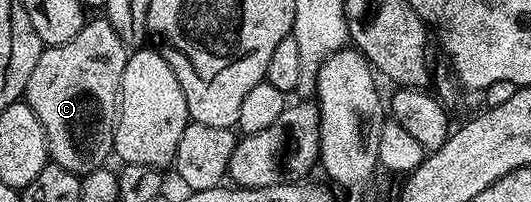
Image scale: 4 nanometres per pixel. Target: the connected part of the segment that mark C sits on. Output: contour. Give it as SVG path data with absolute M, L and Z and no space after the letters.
M108 19L100 20L86 20L79 35L75 35L75 39L67 43L42 48L39 63L35 71L31 71L31 79L25 88L24 100L28 101L29 106L39 115L39 121L43 123L49 144L50 162L78 175L102 168L108 162L105 160L113 153L123 67L130 55L130 50L115 27L111 27Z

